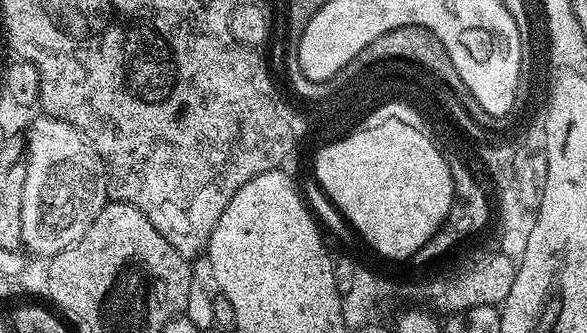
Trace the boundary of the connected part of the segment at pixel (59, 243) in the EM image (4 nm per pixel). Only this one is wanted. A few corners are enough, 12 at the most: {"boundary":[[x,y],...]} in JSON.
{"boundary":[[73,124],[25,134],[21,224],[69,248],[107,205],[103,161]]}

